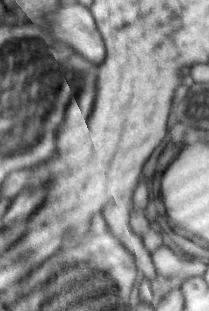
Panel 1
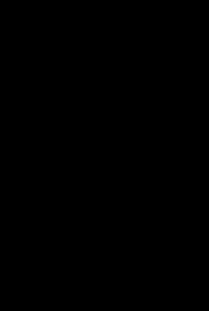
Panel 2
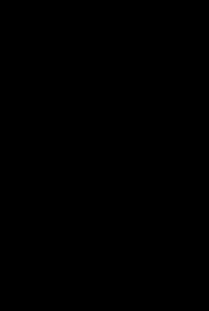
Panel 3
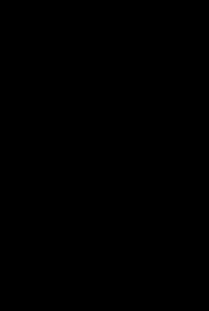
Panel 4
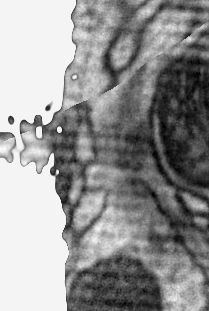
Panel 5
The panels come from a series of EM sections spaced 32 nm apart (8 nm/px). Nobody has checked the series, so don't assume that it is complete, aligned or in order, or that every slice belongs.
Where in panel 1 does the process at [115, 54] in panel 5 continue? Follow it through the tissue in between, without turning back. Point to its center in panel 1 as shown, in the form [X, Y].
[74, 25]

